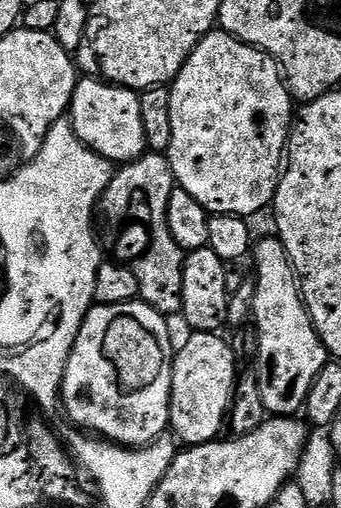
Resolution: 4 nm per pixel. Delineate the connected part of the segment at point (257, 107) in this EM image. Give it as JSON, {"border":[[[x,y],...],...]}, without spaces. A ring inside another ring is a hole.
{"border":[[[215,29],[196,45],[168,90],[172,109],[172,141],[164,154],[170,161],[175,184],[192,193],[192,197],[196,197],[211,216],[251,217],[265,207],[267,210],[274,202],[274,190],[278,188],[284,167],[292,116],[296,111],[276,60],[259,47],[242,43],[236,36]]]}

